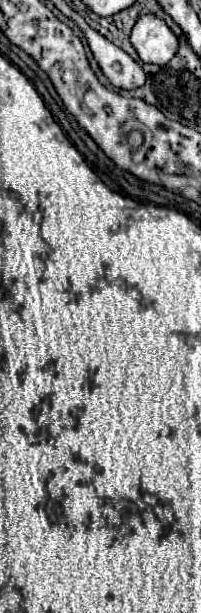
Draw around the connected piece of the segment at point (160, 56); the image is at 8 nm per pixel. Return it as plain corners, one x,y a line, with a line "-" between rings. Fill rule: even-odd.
142,16
132,30
132,46
136,48
142,62
164,66
178,48
174,32
156,16

